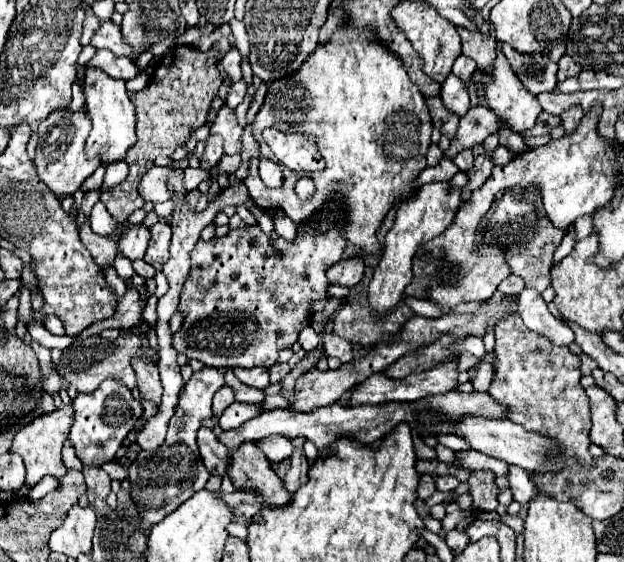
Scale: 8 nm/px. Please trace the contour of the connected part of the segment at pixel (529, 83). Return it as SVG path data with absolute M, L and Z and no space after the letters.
M498 42L498 48L508 58L518 80L532 92L552 92L556 86L556 70L558 64L552 62L546 54L522 54L508 46L506 42Z

